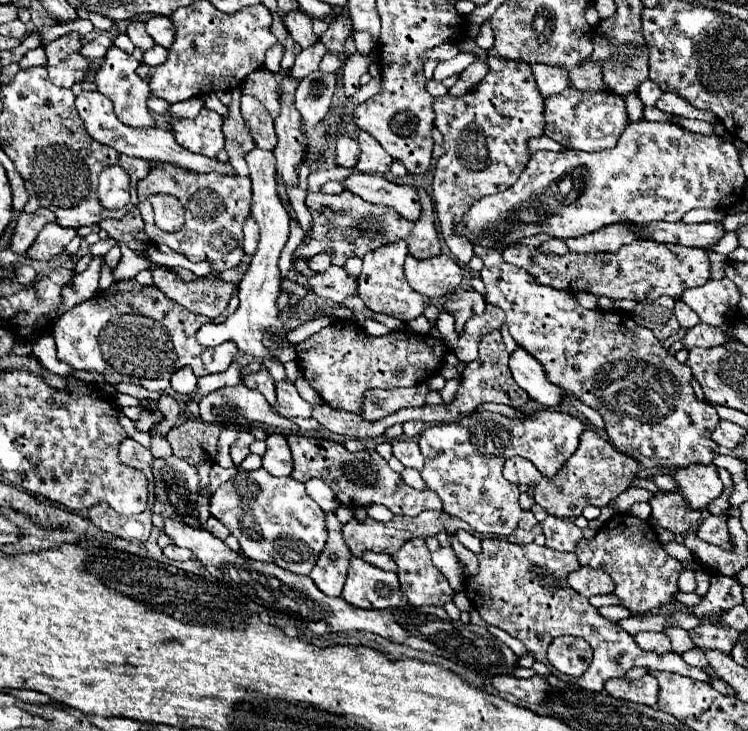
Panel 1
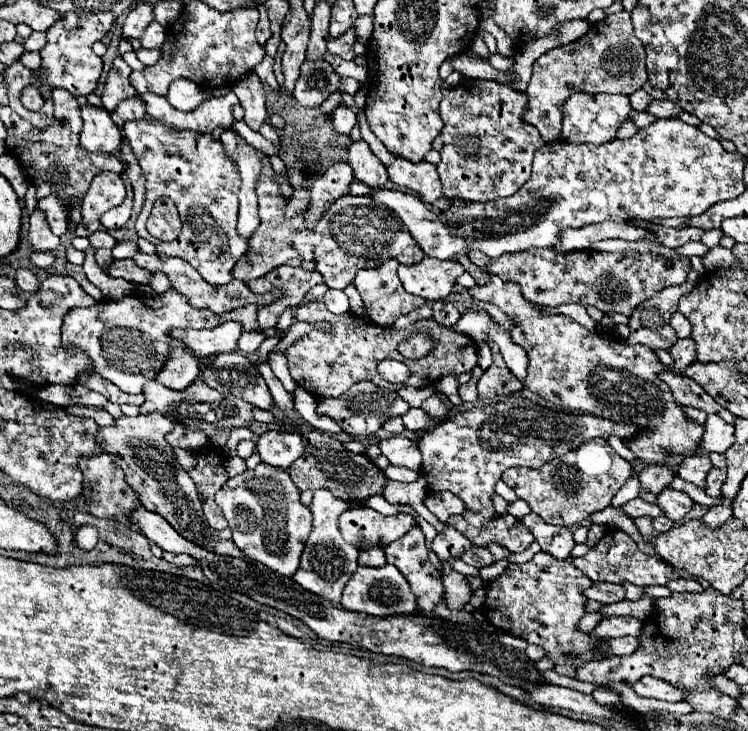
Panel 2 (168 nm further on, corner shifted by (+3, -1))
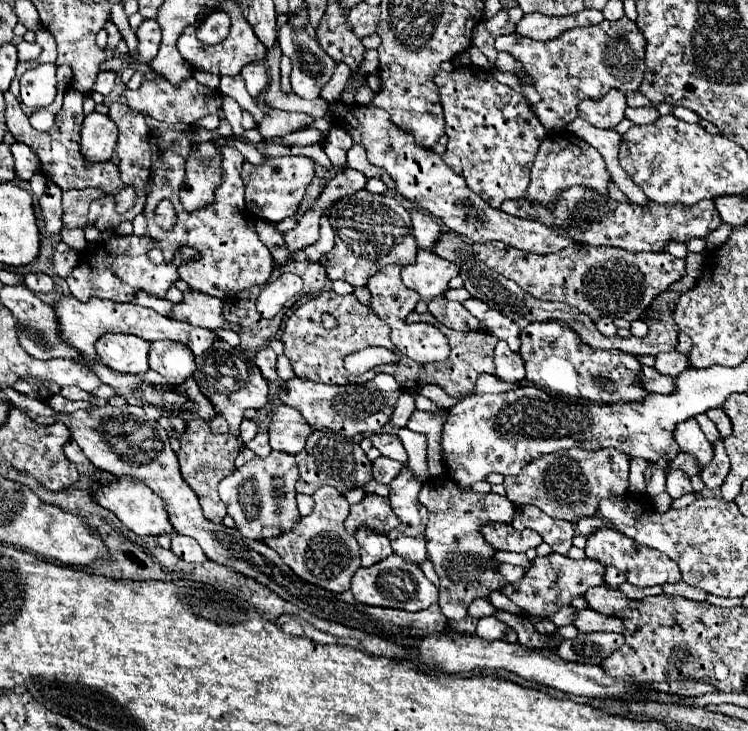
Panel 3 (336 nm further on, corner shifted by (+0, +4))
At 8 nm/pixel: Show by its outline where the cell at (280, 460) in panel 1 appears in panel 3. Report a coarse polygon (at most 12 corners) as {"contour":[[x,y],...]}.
{"contour":[[279,405],[271,449],[297,455],[313,429],[297,409]]}

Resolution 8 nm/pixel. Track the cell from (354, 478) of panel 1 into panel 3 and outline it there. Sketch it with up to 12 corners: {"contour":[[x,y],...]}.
{"contour":[[313,431],[297,493],[345,493],[373,479],[365,451],[333,431]]}

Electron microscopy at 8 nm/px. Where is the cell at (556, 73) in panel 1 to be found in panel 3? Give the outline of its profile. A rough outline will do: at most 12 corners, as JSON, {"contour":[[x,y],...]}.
{"contour":[[627,17],[555,41],[501,35],[533,77],[545,129],[583,99],[637,91],[645,37]]}

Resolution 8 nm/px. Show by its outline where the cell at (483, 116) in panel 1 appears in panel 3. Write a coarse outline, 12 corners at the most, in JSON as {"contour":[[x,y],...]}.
{"contour":[[467,65],[433,81],[443,161],[491,207],[519,199],[547,129]]}

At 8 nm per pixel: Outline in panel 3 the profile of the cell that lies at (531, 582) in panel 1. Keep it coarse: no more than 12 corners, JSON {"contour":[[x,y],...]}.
{"contour":[[557,553],[503,593],[541,633],[557,627],[535,621],[565,607],[589,587],[605,585],[605,567]]}

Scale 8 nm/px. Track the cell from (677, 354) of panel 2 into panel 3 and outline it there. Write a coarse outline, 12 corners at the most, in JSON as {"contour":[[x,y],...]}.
{"contour":[[677,351],[655,357],[661,375],[677,377],[687,369],[685,355]]}

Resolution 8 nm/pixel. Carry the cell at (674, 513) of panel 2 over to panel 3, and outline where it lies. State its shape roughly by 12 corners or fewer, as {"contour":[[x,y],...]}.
{"contour":[[681,469],[667,471],[667,493],[677,499],[691,493],[689,475]]}

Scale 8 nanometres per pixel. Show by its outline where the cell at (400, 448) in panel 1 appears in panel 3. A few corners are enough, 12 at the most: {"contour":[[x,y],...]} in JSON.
{"contour":[[371,435],[373,447],[389,459],[407,461],[397,435]]}

